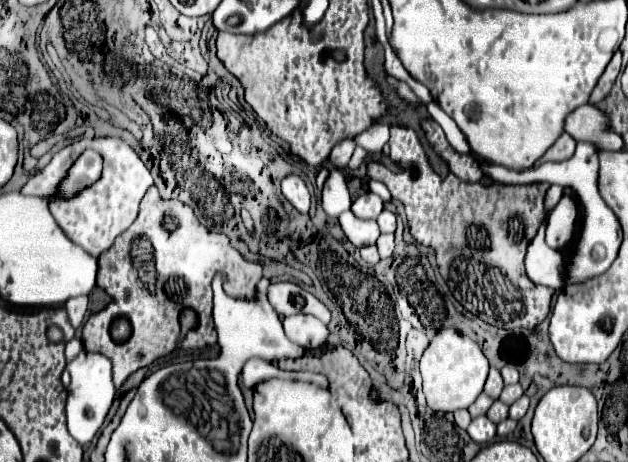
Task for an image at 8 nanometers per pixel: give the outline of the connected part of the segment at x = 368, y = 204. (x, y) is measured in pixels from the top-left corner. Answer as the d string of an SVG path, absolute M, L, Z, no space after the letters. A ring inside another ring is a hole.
M367 191L367 193L359 195L359 197L353 201L351 211L353 211L359 219L377 219L379 213L383 211L383 201L381 201L381 197L377 197L375 193Z

